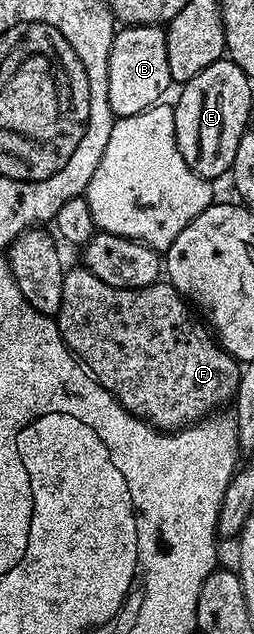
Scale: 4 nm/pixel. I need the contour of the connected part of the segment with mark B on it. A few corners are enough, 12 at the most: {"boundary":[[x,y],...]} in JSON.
{"boundary":[[165,28],[113,37],[107,98],[114,117],[147,111],[171,88]]}

